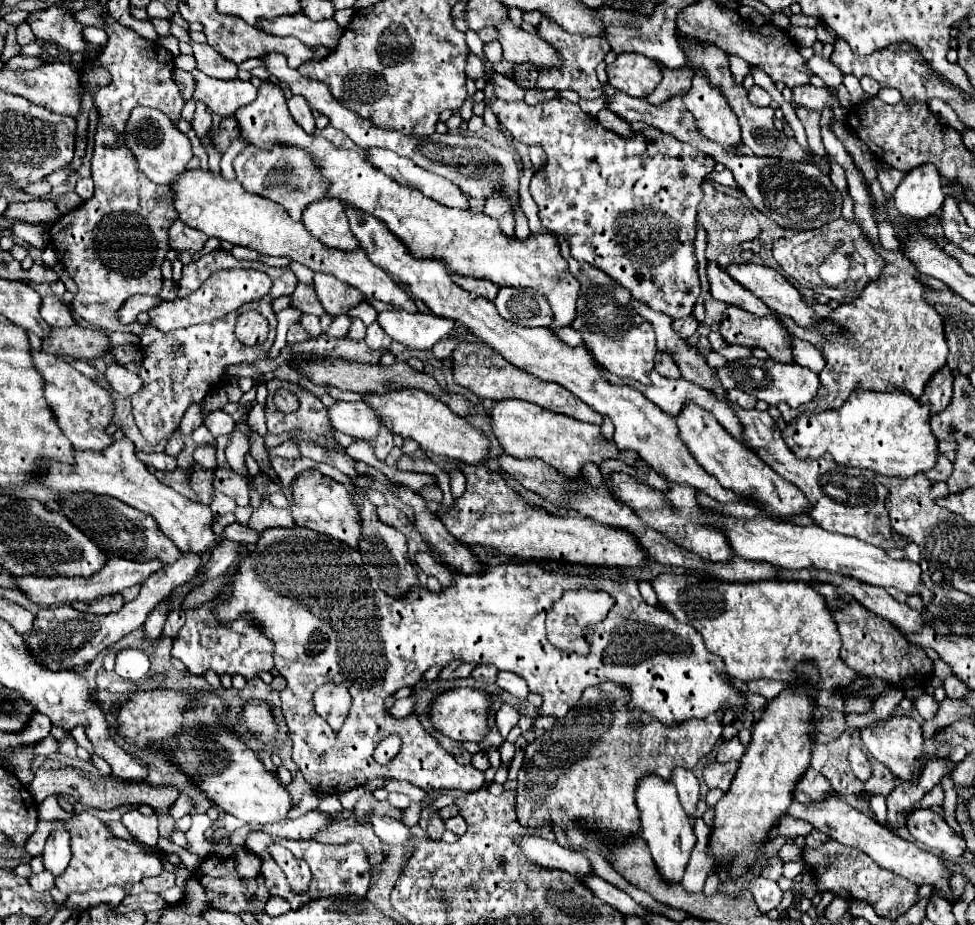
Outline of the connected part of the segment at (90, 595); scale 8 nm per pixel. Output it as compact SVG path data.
M111 557L107 567L103 567L103 571L99 571L99 575L91 577L91 579L63 579L63 577L17 577L11 575L15 579L17 589L31 599L33 603L39 605L61 605L61 603L73 603L73 601L83 601L89 603L93 599L99 599L103 595L111 595L111 593L121 593L125 587L133 587L137 583L143 583L151 573L159 571L163 567L163 563L159 559L153 561L145 561L145 563L137 563L137 561L127 561L127 559L119 559L119 557Z

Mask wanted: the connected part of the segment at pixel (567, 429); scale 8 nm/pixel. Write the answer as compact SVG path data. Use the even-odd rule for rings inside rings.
M519 399L493 401L491 409L487 411L487 417L491 431L505 453L515 455L517 459L529 459L529 457L543 459L547 465L551 465L553 469L557 469L567 477L577 477L581 473L583 463L593 461L599 465L603 459L613 457L607 451L607 441L601 437L597 425L575 421L567 415L547 411L527 401Z

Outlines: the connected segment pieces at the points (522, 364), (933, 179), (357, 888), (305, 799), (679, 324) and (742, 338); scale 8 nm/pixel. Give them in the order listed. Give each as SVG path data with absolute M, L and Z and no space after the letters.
M347 207L347 219L353 237L357 239L359 247L365 251L365 255L385 269L389 275L399 277L401 281L409 283L411 293L419 297L435 315L461 321L465 327L469 327L483 343L493 347L497 353L501 353L509 363L513 363L519 369L525 369L527 373L543 379L553 381L567 391L571 391L575 397L579 397L583 403L587 403L593 411L607 415L615 425L615 445L619 449L631 449L641 455L661 477L665 477L671 483L685 483L693 485L699 491L707 493L709 497L717 499L719 503L735 503L739 497L723 489L719 481L709 475L689 453L689 449L679 441L677 437L677 425L675 417L667 415L655 403L651 403L641 391L633 387L615 387L613 383L603 383L599 379L599 369L595 367L591 355L583 347L567 347L565 343L559 343L555 335L549 329L527 329L513 323L507 323L497 311L495 305L487 299L479 299L477 295L471 295L469 291L463 291L457 287L451 277L447 275L443 263L435 259L415 259L411 253L379 223L379 219L371 219L371 215L363 215L363 211L355 211L353 207Z
M917 167L915 171L909 171L899 183L893 199L897 211L913 221L925 221L937 215L945 199L939 173L935 167Z
M287 841L287 847L289 845L291 845L291 849L295 847L295 853L309 863L309 867L313 871L313 889L305 895L295 895L289 889L285 877L279 877L277 873L261 873L265 877L263 881L265 881L265 887L267 887L271 897L283 897L291 903L291 909L299 909L299 907L307 905L313 899L319 899L319 897L357 895L363 899L367 895L369 885L371 885L371 863L369 863L369 857L361 845L357 845L357 843L323 845L323 843L315 843L315 841L297 841L297 845L295 845L295 843Z
M315 792L304 794L301 801L289 811L287 819L296 819L310 810L318 809L320 796Z
M687 317L687 319L681 319L681 321L673 321L673 329L683 337L691 337L697 331L697 327L699 327L699 323L693 317Z
M727 307L721 321L721 335L729 345L761 347L773 351L771 357L779 357L779 337L787 335L779 325L781 321L775 315L759 319L739 307Z

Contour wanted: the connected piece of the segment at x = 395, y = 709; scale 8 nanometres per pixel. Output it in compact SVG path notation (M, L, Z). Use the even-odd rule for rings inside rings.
M413 697L397 699L389 712L397 719L407 717L413 711Z

